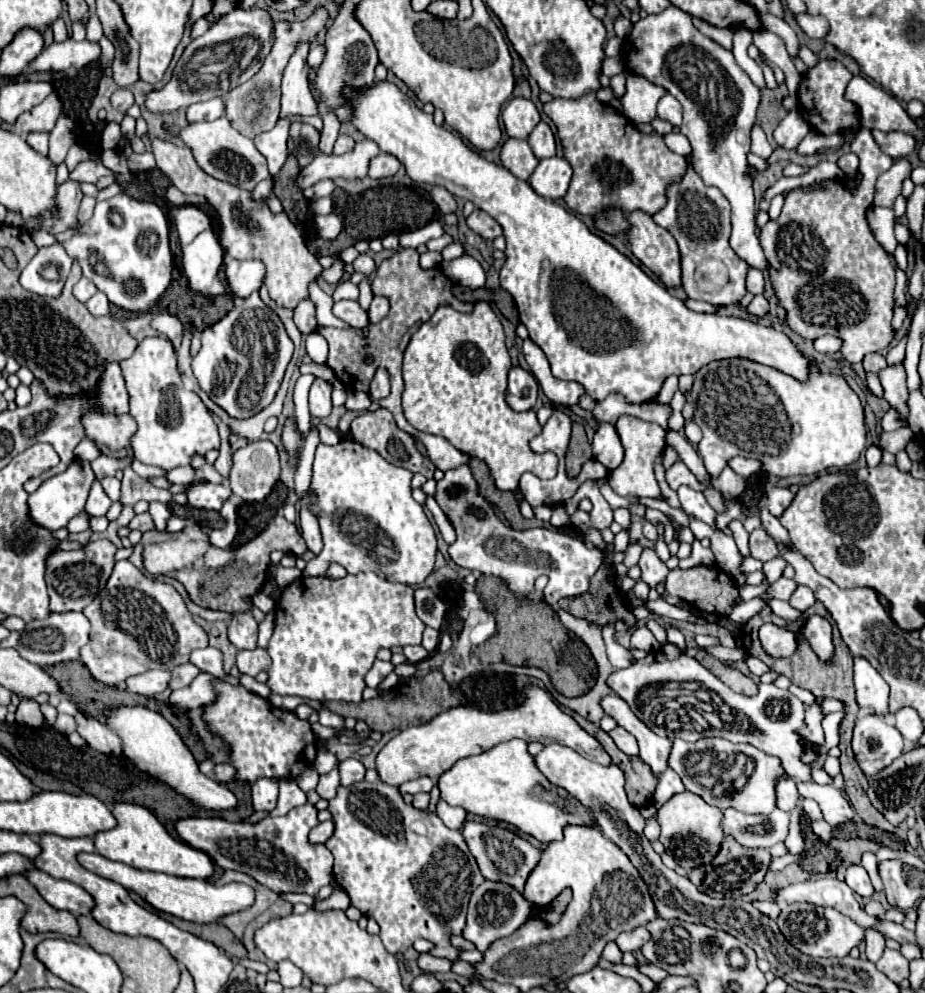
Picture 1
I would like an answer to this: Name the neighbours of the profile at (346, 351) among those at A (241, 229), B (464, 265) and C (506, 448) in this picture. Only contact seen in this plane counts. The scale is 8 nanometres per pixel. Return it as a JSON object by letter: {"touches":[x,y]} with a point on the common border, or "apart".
{"A":{"touches":[299,302]},"B":{"touches":[446,275]},"C":{"touches":[435,311]}}

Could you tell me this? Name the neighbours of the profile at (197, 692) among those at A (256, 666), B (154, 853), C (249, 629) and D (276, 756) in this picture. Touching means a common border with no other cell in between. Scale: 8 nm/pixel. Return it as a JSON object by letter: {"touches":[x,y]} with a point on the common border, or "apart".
{"A":"apart","B":"apart","C":"apart","D":{"touches":[213,692]}}

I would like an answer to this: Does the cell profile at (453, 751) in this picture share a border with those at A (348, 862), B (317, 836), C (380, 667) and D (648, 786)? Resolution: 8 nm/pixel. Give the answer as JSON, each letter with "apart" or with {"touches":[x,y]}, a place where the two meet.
{"A":{"touches":[387,783]},"B":"apart","C":"apart","D":{"touches":[593,737]}}

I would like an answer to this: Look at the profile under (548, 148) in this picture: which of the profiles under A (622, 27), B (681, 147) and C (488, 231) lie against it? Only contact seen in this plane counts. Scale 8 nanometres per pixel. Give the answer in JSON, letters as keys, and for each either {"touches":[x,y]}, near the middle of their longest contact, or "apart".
{"A":"apart","B":"apart","C":"apart"}

